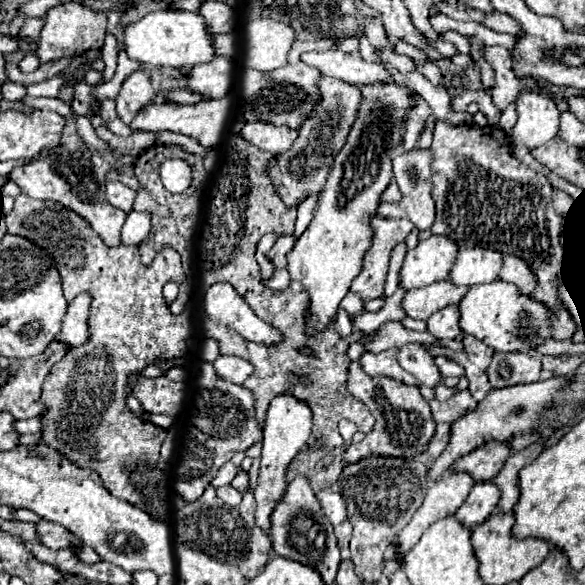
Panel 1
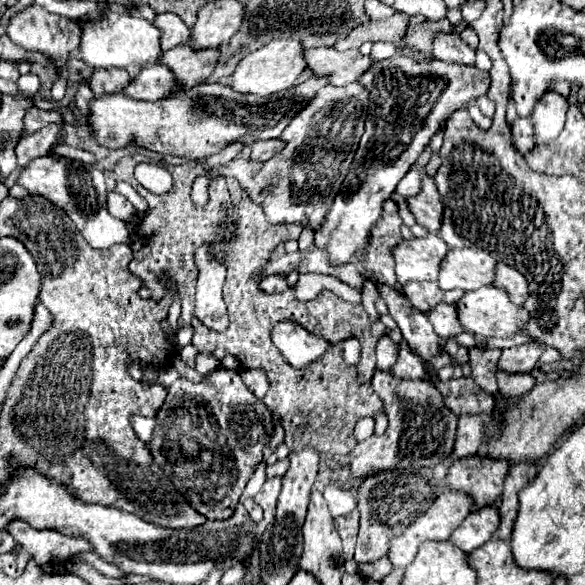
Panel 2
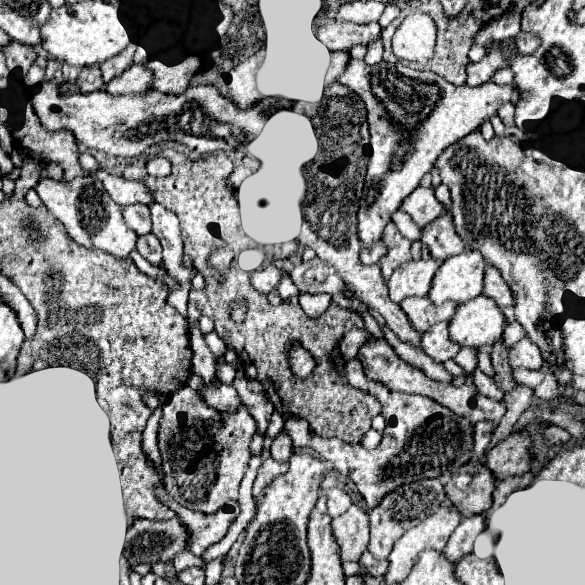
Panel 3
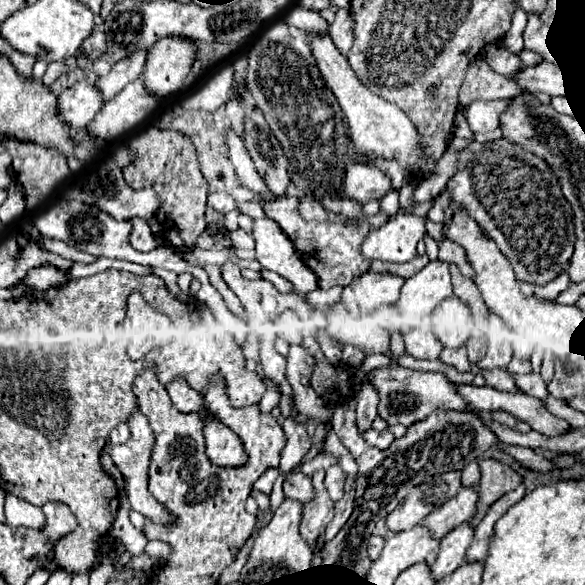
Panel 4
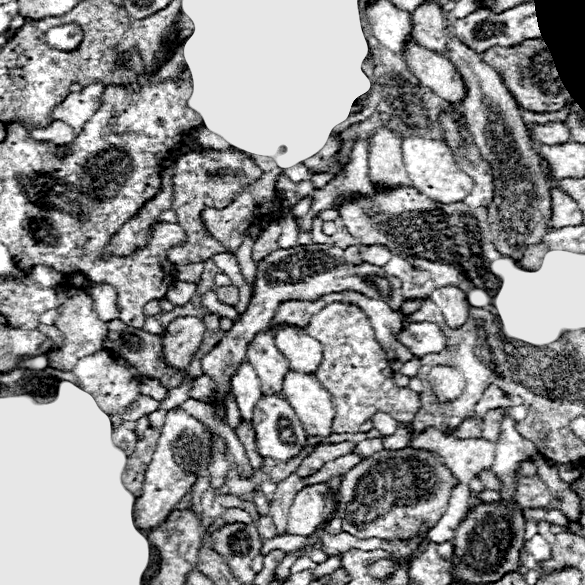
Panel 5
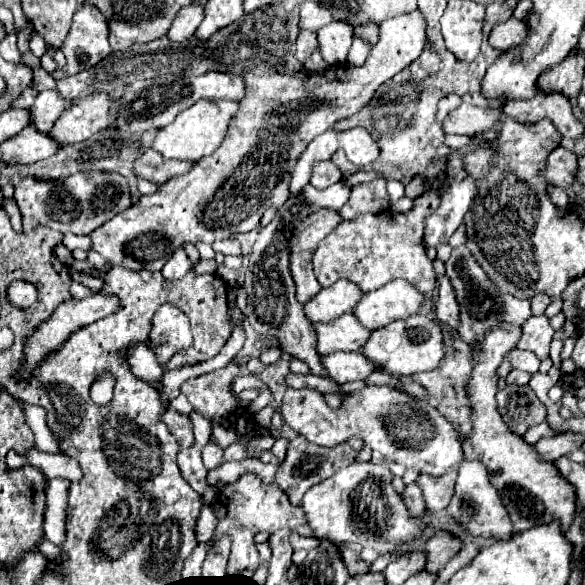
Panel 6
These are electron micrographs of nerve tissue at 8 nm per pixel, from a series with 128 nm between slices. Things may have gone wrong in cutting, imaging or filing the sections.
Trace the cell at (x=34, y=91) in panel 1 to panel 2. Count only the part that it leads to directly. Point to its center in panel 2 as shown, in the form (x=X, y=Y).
(x=28, y=84)

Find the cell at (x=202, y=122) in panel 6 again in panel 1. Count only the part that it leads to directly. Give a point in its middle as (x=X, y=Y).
(x=262, y=45)

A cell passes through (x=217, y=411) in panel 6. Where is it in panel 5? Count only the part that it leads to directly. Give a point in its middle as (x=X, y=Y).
(x=197, y=188)

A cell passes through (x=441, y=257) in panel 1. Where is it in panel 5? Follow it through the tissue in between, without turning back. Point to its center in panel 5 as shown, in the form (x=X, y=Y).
(x=301, y=353)

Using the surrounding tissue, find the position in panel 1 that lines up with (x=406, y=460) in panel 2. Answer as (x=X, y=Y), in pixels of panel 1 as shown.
(x=397, y=463)

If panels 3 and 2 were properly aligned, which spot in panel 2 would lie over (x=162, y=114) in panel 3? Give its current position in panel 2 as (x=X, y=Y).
(x=157, y=121)

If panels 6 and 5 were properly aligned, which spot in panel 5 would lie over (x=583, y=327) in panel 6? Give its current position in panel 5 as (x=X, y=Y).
(x=327, y=583)

